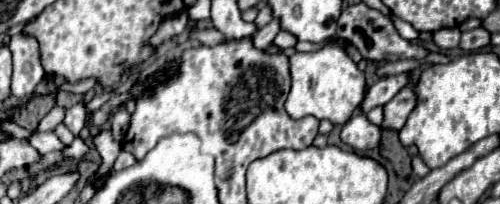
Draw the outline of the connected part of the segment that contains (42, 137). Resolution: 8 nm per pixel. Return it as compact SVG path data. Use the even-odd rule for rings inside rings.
M34 133L34 135L30 137L30 145L32 145L38 153L42 153L42 155L64 147L54 133Z

